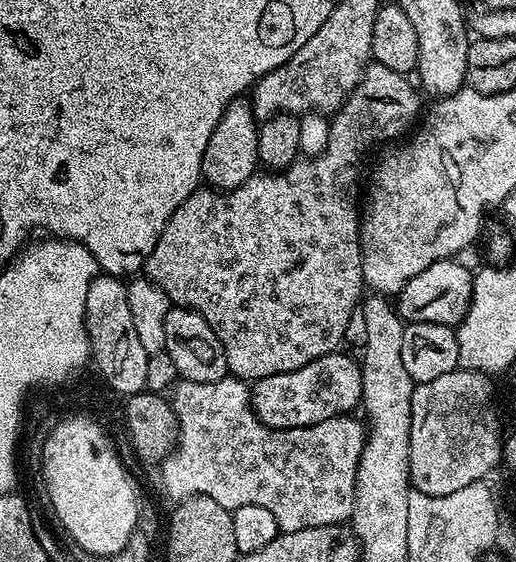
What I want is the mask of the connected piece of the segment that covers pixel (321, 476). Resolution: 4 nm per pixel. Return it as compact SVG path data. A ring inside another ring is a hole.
M232 374L224 376L219 382L191 382L190 380L178 379L171 388L171 403L177 419L177 447L174 448L173 453L168 458L161 461L159 471L161 471L161 484L173 502L186 500L188 496L210 496L215 498L215 502L219 502L219 506L230 510L239 506L263 506L266 510L271 510L271 515L275 518L278 529L282 532L307 530L311 526L345 524L352 517L355 506L357 467L367 435L366 425L360 419L358 419L359 421L352 420L354 417L346 414L332 416L327 422L319 422L302 428L268 428L253 412L250 385Z

